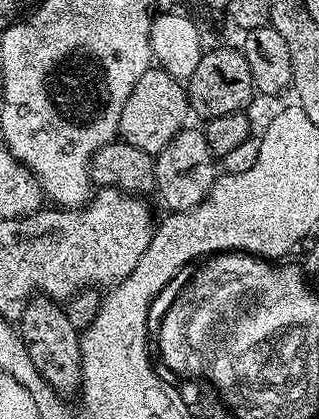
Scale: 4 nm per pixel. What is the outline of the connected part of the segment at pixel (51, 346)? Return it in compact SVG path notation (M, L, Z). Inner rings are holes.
M37 295L24 307L18 321L20 339L28 347L30 362L42 374L42 378L56 392L75 393L82 383L80 375L80 332L70 326L70 318L66 318L63 307L55 300Z

